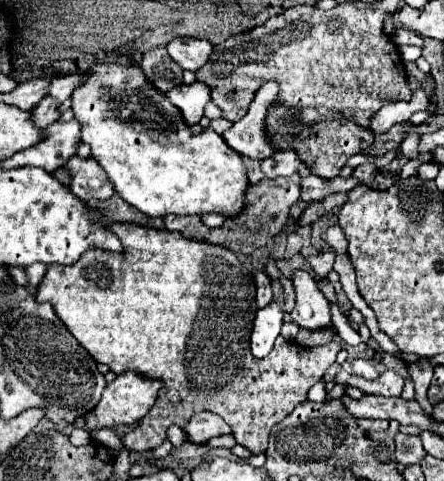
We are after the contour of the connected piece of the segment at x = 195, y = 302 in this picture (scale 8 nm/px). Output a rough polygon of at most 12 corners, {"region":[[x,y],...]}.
{"region":[[111,222],[123,252],[49,266],[111,372],[163,380],[123,446],[209,410],[251,454],[341,346],[245,338],[231,250]]}

